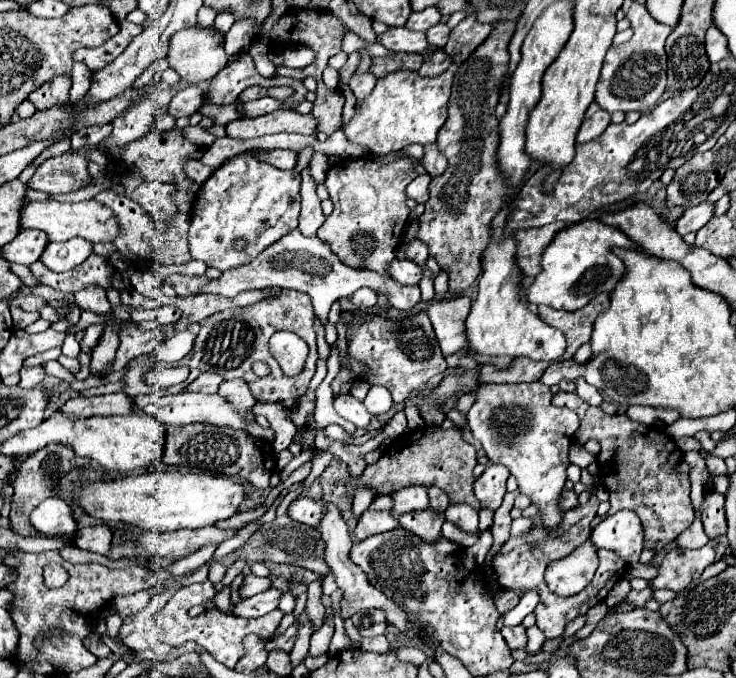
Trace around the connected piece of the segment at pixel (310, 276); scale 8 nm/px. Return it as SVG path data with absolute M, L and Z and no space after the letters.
M298 229L290 231L282 239L278 239L274 245L264 249L254 261L248 265L228 269L224 271L216 281L208 281L204 289L198 293L216 293L224 297L236 297L242 291L252 291L252 289L266 289L266 287L280 287L280 289L298 289L304 291L312 297L314 311L316 315L326 323L328 311L332 301L336 299L346 299L350 297L356 289L360 287L370 287L374 291L386 291L390 305L400 309L400 311L416 311L420 305L420 289L418 285L400 285L394 279L386 279L374 271L364 271L364 269L352 269L346 267L338 261L338 257L330 251L326 243L322 243L318 237L304 237Z

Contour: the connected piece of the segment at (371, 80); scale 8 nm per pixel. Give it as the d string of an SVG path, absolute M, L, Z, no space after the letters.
M354 73L354 75L352 75L352 81L350 81L350 87L352 87L358 103L360 103L364 97L368 97L368 93L372 93L374 85L376 85L376 77L374 77L372 73L368 73L368 75L358 75L358 73Z

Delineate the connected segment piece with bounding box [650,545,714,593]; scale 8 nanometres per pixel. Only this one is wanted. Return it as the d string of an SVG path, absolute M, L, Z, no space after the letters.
M710 545L700 549L672 549L666 553L658 577L650 581L650 589L670 589L678 593L698 579L700 573L712 563L714 549Z

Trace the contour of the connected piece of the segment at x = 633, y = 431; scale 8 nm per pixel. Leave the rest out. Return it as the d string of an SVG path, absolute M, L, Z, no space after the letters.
M558 391L554 395L552 403L560 405L560 407L568 407L580 417L580 429L574 435L576 443L584 445L590 439L598 439L600 449L606 449L600 453L610 451L610 459L606 459L606 463L600 465L600 479L609 493L610 510L607 515L612 515L623 509L636 511L642 521L642 527L644 527L644 549L650 549L658 555L660 551L664 551L666 545L676 541L676 537L684 529L688 529L692 525L694 509L690 503L690 475L680 473L676 469L678 463L682 463L682 451L678 449L674 439L670 439L660 427L638 425L638 423L630 421L626 415L606 415L606 413L602 413L600 407L592 407L592 405L584 403L576 393Z

